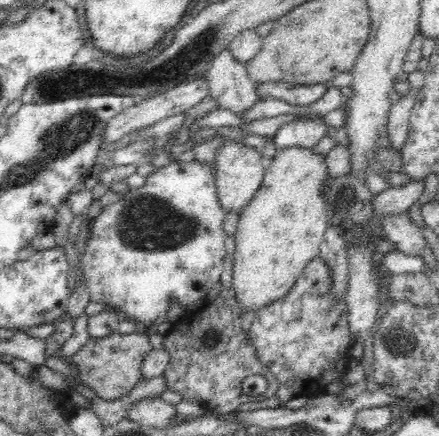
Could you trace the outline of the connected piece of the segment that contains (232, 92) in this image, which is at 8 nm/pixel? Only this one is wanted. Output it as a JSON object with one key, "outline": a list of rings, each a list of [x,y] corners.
{"outline":[[[223,48],[219,54],[213,56],[213,60],[207,65],[205,79],[208,81],[210,96],[219,102],[219,107],[232,110],[236,115],[243,110],[251,108],[257,98],[256,82],[253,82],[247,74],[246,63],[239,62],[228,48]]]}

